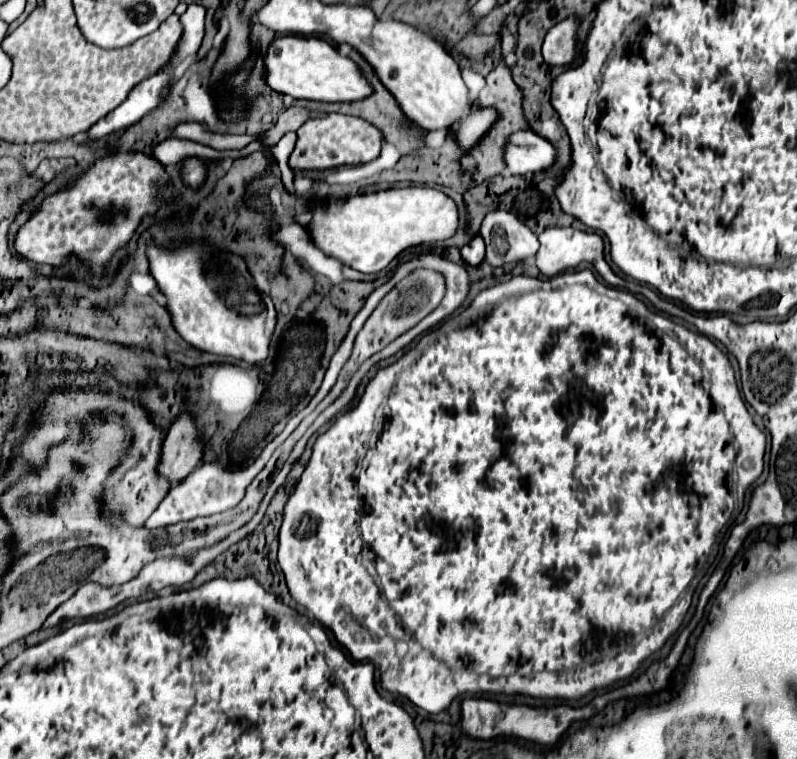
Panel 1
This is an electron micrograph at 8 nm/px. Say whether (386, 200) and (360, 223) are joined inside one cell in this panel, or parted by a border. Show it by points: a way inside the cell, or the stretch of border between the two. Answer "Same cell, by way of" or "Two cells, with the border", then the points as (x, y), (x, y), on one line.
Same cell, by way of (367, 205)

